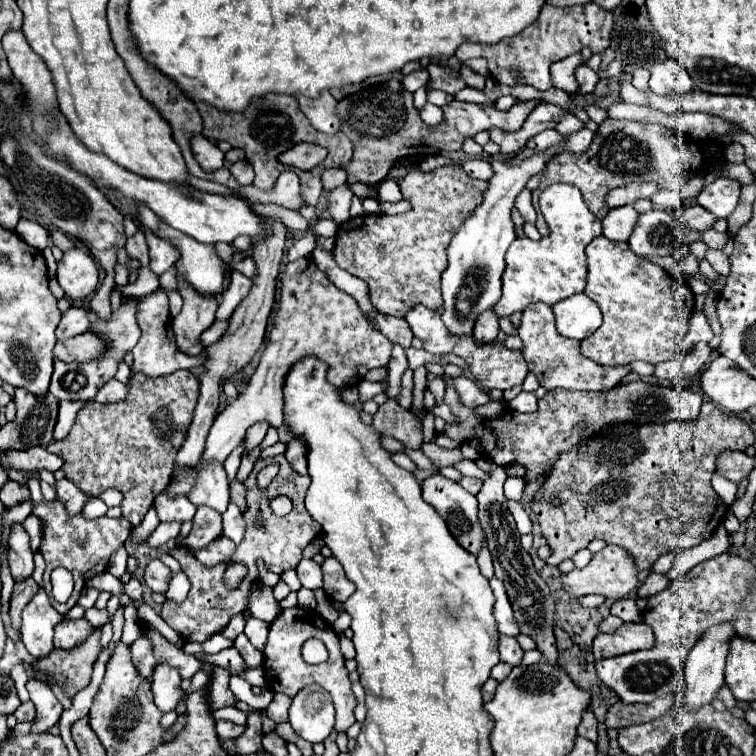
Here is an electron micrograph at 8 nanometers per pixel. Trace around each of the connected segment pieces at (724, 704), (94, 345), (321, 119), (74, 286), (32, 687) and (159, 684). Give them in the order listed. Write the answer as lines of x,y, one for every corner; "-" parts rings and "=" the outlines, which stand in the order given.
723,685
719,691
717,691
717,695
713,697
713,701
711,701
711,705
717,709
717,711
729,711
729,709
733,709
735,707
735,697
733,697
733,693
729,691
729,687
727,685
=
81,333
73,339
65,339
65,341
57,341
53,355
55,359
61,361
89,361
89,357
97,357
97,353
101,353
101,341
97,341
97,337
93,337
93,333
=
321,91
317,99
309,99
305,95
295,95
299,101
299,109
305,113
305,117
311,121
311,125
317,131
323,133
337,133
339,131
339,119
335,115
337,99
329,91
=
79,247
65,251
63,259
57,263
57,281
65,289
65,295
73,301
81,301
95,293
99,271
93,257
=
31,679
27,683
27,689
29,689
31,701
35,703
35,709
37,709
31,733
45,733
59,721
59,717
63,713
63,705
55,697
55,693
49,689
49,685
45,685
39,679
=
157,665
153,673
153,699
161,713
169,713
177,707
177,703
185,697
181,689
181,677
177,669
169,665

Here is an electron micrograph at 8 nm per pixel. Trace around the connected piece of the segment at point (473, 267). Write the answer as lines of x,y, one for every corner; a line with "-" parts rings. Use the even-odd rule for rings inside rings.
583,127
577,133
565,135
565,139
559,145
551,145
545,151
539,151
531,157
525,157
517,165
509,165
503,161
493,159
493,177
487,181
487,191
483,195
481,205
465,219
465,223
459,227
459,231
453,235
449,247
447,247
447,259
449,267
445,269
441,277
441,291
443,291
443,323
447,329
455,335
471,335
473,333
473,321
479,313
485,309
491,309
499,297
501,297
501,275
505,271
505,253
509,245
517,239
515,237
515,225
511,221
511,207
515,203
515,197
525,189
527,181
541,173
545,165
557,157
559,153
571,153
581,155
589,149
593,139
593,131
-
463,303
469,305
467,313
463,311

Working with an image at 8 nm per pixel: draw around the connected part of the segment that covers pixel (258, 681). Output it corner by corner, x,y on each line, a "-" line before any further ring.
263,667
249,669
249,671
245,671
241,677
247,679
251,685
259,685
259,687
263,687
263,685
267,683
267,679
265,679
265,669
263,669

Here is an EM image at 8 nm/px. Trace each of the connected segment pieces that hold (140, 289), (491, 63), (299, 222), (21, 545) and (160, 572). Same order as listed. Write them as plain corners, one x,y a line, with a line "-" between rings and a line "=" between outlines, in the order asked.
141,267
139,275
137,275
137,283
121,286
119,289
122,295
143,297
143,295
149,295
149,293
159,289
159,277
149,267
=
595,3
573,5
573,7
553,7
545,5
541,9
539,19
525,27
519,35
509,37
497,45
463,43
455,56
460,62
465,62
473,57
485,57
488,61
488,70
492,77
507,87
517,87
519,83
533,85
537,91
551,89
551,63
565,59
573,53
579,53
583,47
589,47
595,53
603,53
609,47
613,15
603,11
=
263,205
263,207
253,207
255,213
269,213
273,215
275,219
281,219
289,229
297,229
297,231
307,231
309,229
309,221
305,217
301,217
297,211
289,211
285,207
279,207
279,205
=
13,525
9,545
9,567
15,583
29,579
33,573
33,551
29,547
29,535
21,525
=
151,559
145,567
145,585
151,589
151,591
157,591
157,593
165,593
167,587
169,587
169,567
165,567
159,559

